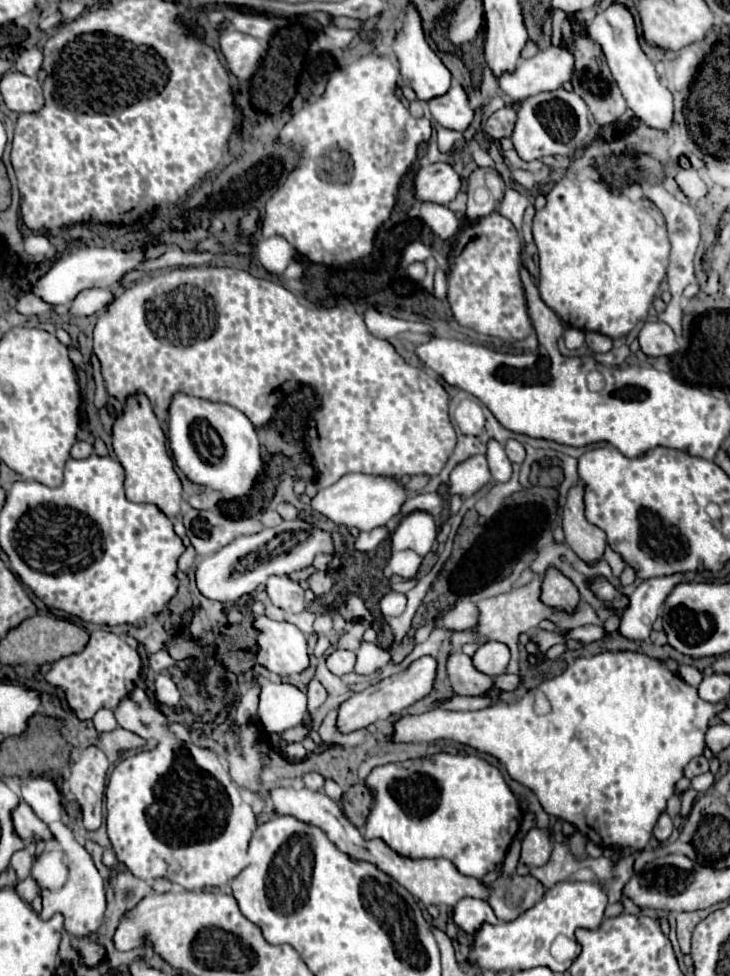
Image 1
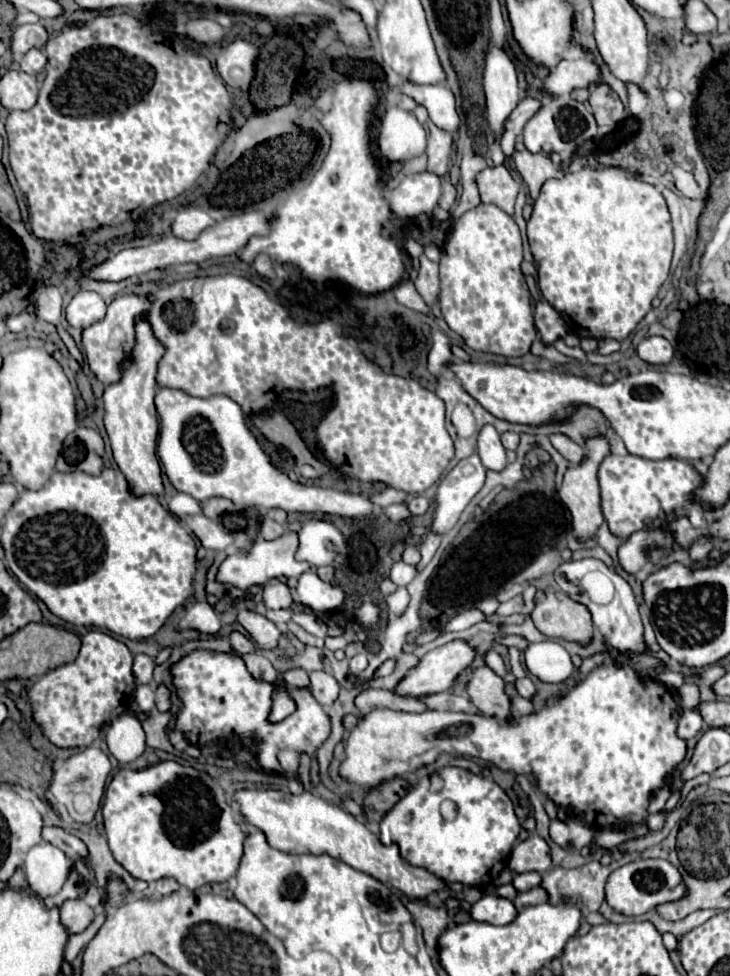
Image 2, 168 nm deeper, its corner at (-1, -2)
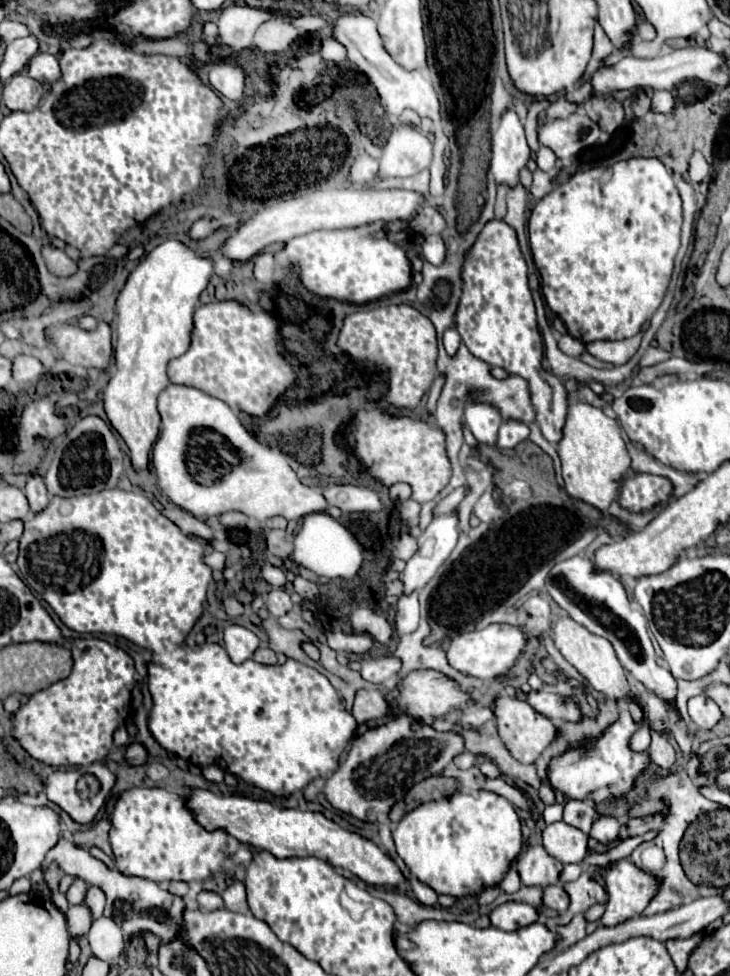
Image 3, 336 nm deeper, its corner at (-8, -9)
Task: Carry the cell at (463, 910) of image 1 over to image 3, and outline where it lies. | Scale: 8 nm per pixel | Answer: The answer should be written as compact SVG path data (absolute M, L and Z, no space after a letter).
M503 903L499 907L495 907L491 911L491 925L497 927L497 929L503 929L503 931L515 931L515 929L521 929L521 927L527 927L531 925L533 921L537 921L537 911L535 907L527 905L527 903Z

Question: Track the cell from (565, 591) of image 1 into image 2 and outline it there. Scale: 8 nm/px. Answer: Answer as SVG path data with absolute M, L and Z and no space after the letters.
M548 592L534 608L532 620L544 636L578 642L582 646L590 644L594 634L588 610L582 604L572 602L564 592Z

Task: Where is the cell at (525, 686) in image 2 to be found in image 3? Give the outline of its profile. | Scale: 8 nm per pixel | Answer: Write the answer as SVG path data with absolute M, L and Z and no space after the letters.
M529 691L527 695L531 707L549 717L549 719L565 719L565 721L579 721L581 719L581 711L577 707L575 701L565 701L559 695L547 693L547 691Z

